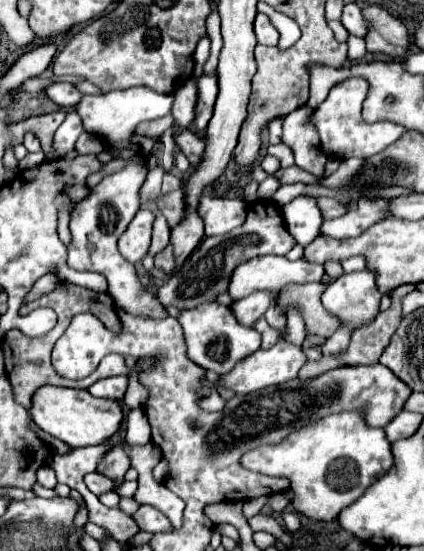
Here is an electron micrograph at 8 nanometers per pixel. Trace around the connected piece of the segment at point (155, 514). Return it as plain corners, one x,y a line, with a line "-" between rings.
140,506
138,512
134,514
134,522
138,524
140,530
146,530
146,532
162,532
172,528
168,518
152,506

